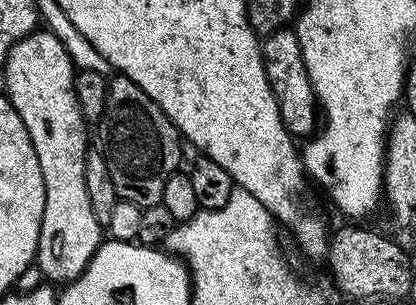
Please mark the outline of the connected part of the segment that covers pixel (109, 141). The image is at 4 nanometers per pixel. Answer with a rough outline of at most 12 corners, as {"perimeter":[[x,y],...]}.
{"perimeter":[[126,75],[106,88],[100,150],[119,199],[162,202],[181,135]]}

